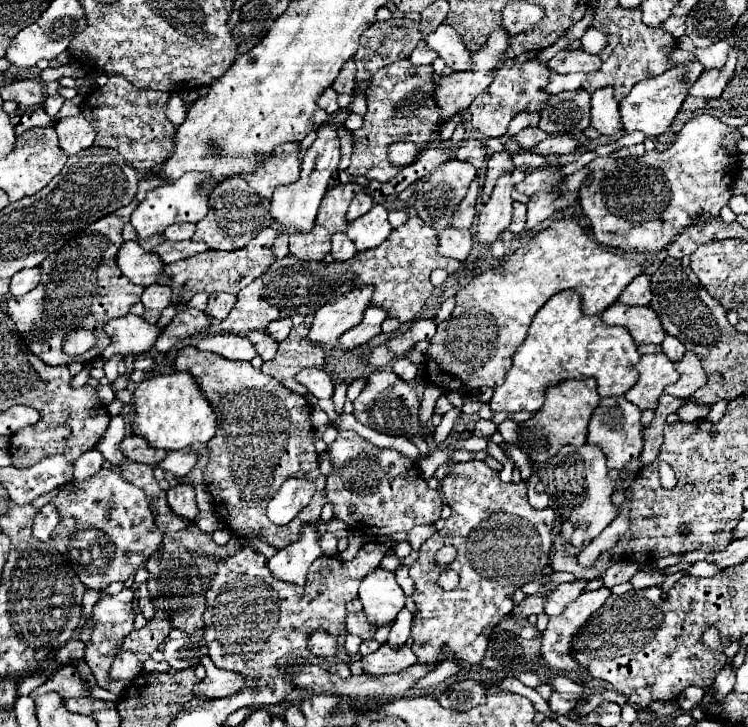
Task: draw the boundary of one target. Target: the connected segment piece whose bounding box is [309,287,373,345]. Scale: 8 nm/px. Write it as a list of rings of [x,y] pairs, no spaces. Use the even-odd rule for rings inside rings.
[[[363,287],[323,305],[313,317],[309,341],[319,345],[333,345],[347,329],[361,323],[363,311],[369,307],[371,293],[371,287]]]

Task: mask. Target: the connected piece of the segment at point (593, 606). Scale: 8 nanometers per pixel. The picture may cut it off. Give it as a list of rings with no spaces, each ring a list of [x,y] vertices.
[[[601,587],[597,591],[583,591],[573,603],[567,605],[567,609],[557,615],[557,617],[549,617],[549,625],[543,631],[541,637],[541,655],[545,665],[555,671],[555,673],[569,673],[569,671],[585,671],[585,667],[581,663],[577,663],[577,659],[573,657],[573,649],[571,649],[571,641],[577,635],[577,629],[581,629],[581,625],[585,625],[585,621],[589,621],[589,617],[601,609],[601,605],[605,603],[605,599],[611,595],[611,591],[607,587]]]

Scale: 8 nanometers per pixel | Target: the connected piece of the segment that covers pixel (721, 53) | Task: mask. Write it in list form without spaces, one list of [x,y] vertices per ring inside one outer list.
[[[719,41],[707,49],[697,49],[695,53],[697,53],[697,59],[705,65],[705,69],[719,69],[727,61],[729,45],[727,45],[727,41]]]

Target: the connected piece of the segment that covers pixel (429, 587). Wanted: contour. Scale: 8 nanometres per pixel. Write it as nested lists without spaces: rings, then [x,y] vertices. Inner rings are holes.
[[[467,461],[467,463],[455,463],[449,471],[449,475],[441,481],[441,493],[445,497],[445,503],[453,509],[451,517],[445,521],[445,527],[437,531],[431,539],[427,539],[421,549],[417,561],[409,567],[409,577],[413,579],[413,601],[417,605],[417,613],[413,615],[413,653],[419,657],[421,665],[435,665],[441,663],[441,659],[449,659],[449,655],[459,661],[461,669],[477,665],[487,649],[487,637],[491,629],[511,613],[513,609],[513,593],[517,587],[523,587],[527,581],[531,581],[535,575],[539,575],[549,565],[549,553],[551,553],[551,525],[555,523],[555,511],[551,507],[535,509],[527,501],[527,481],[521,483],[503,483],[499,479],[499,473],[489,469],[483,461]],[[453,545],[457,549],[457,557],[447,563],[439,565],[435,563],[435,553],[439,547]],[[443,569],[455,569],[461,577],[459,587],[455,591],[443,591],[437,585],[437,575]]]

